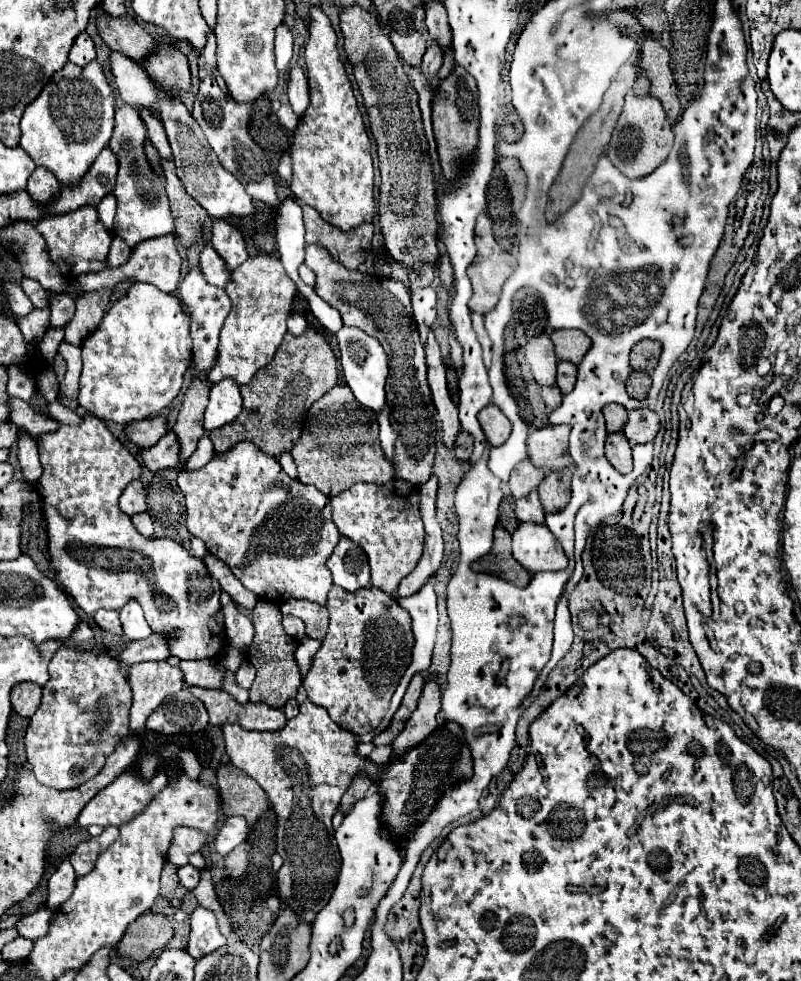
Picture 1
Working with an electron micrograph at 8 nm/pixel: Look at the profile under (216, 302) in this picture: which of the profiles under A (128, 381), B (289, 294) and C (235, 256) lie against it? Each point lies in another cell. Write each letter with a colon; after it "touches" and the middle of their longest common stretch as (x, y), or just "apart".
A: touches (190, 328)
B: touches (220, 330)
C: apart

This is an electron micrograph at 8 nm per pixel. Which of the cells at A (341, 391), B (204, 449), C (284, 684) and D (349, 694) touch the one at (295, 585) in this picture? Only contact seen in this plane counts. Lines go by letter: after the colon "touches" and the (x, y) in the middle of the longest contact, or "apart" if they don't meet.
A: touches (314, 486)
B: touches (200, 467)
C: touches (267, 599)
D: touches (327, 594)

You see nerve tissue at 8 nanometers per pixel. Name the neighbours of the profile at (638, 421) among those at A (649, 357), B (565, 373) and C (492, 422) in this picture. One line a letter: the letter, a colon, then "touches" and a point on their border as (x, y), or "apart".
A: apart
B: apart
C: apart

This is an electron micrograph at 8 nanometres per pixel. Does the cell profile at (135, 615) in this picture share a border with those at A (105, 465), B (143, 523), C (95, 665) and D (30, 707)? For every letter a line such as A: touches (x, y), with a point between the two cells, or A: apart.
A: touches (142, 610)
B: apart
C: apart
D: apart

